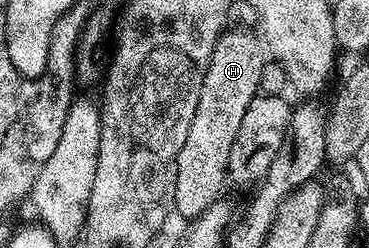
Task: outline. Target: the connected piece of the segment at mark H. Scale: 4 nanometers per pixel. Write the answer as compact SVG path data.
M226 29L218 38L213 48L207 72L203 76L203 84L199 92L199 104L195 108L195 116L191 120L191 128L187 128L187 140L183 140L183 148L179 148L177 157L177 187L175 188L175 210L179 215L196 220L203 211L211 208L211 204L222 197L221 185L226 185L229 169L227 160L231 156L231 144L235 142L235 132L239 132L239 123L247 113L247 104L256 98L261 88L263 68L267 55L261 45L261 39L252 29Z

